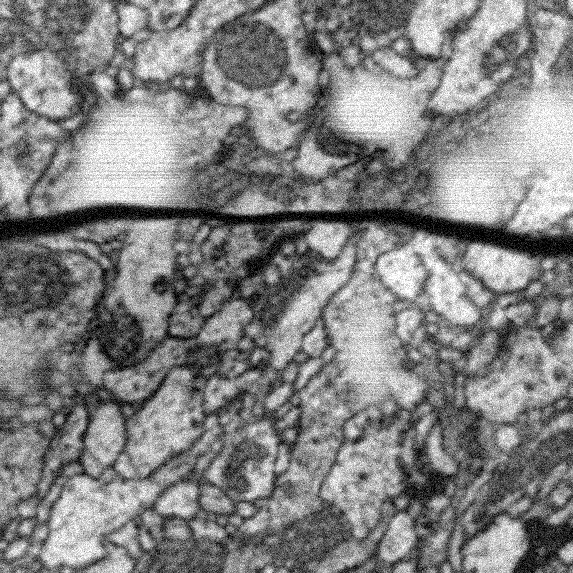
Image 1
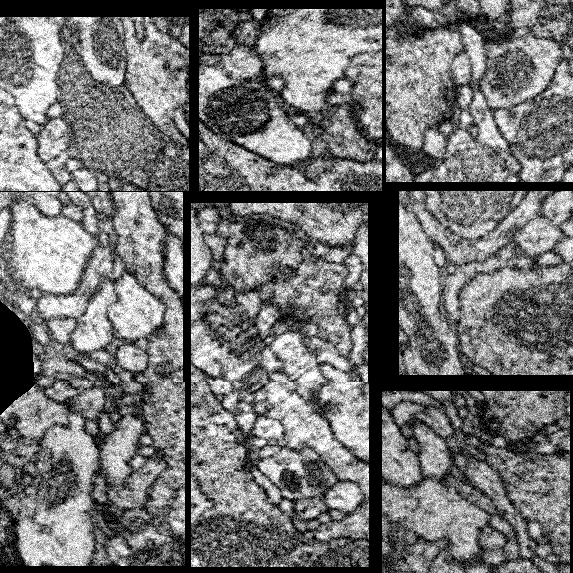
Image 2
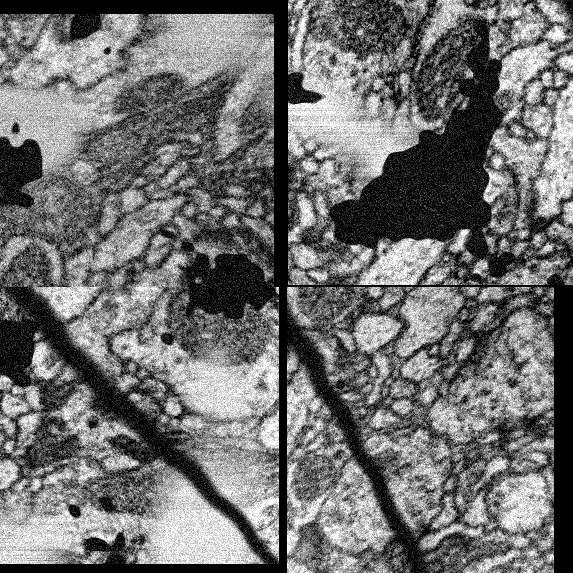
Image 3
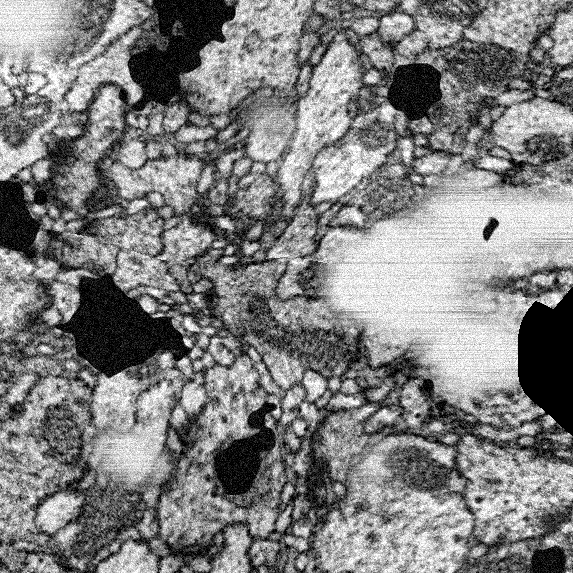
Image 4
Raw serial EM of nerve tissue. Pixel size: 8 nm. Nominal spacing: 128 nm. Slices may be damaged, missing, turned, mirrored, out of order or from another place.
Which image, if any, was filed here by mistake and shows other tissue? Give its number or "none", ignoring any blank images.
none

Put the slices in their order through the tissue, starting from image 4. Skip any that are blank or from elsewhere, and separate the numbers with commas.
4, 3, 1, 2

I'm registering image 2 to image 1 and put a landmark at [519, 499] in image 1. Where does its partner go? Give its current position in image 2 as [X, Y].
[16, 510]

